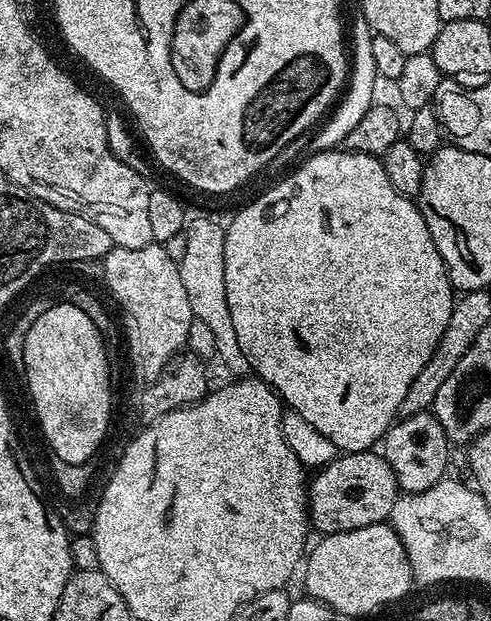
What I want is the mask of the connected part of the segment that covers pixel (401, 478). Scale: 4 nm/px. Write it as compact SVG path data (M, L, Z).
M425 411L393 421L382 438L383 445L382 456L390 463L396 476L396 488L401 494L421 493L445 480L450 442L435 413Z

